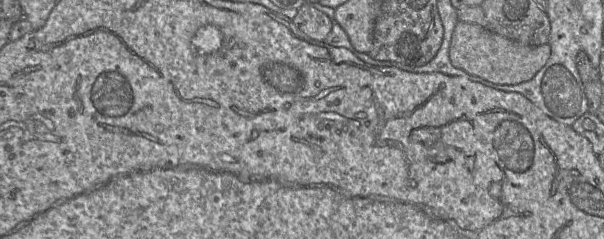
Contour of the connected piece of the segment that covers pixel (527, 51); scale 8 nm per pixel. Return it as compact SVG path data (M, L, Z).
M458 22L452 35L449 57L451 64L469 74L492 83L514 85L531 80L547 63L550 45L524 46L492 33L480 25Z

